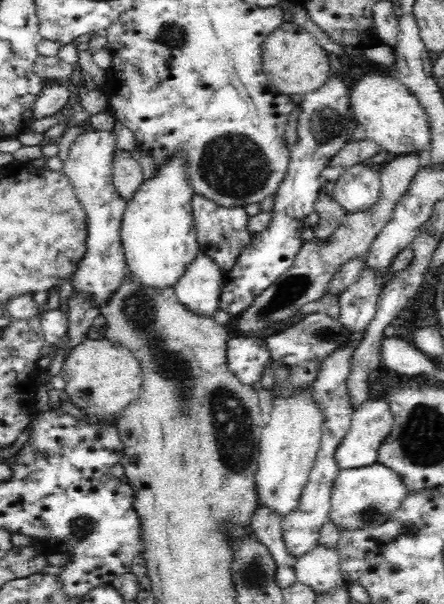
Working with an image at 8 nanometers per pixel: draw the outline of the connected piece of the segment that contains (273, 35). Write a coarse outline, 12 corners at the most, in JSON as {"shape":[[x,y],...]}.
{"shape":[[284,21],[265,38],[267,79],[285,95],[332,75],[313,34]]}

